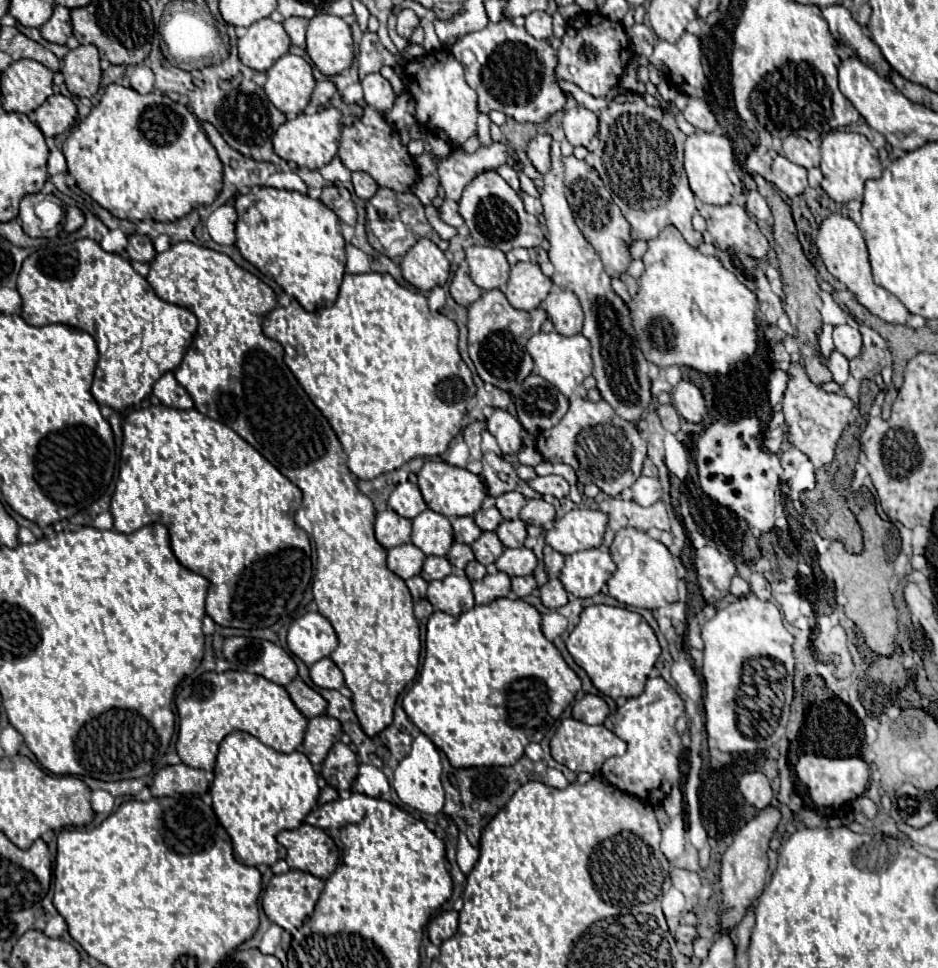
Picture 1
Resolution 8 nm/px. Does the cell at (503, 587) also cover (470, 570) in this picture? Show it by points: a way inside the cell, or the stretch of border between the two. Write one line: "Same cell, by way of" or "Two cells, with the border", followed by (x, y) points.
Two cells, with the border (472, 582), (480, 581), (481, 579), (483, 579), (483, 577), (485, 577), (485, 575), (488, 575), (490, 572)

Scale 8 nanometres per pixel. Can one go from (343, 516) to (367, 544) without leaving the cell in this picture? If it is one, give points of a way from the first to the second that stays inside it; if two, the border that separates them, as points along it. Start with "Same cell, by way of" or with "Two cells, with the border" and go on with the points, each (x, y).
Same cell, by way of (360, 538)

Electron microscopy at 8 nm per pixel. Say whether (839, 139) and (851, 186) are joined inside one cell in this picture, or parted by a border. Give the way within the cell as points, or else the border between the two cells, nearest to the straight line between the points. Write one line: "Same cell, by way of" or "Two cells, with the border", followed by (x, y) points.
Same cell, by way of (850, 170)

